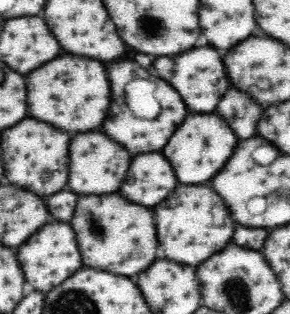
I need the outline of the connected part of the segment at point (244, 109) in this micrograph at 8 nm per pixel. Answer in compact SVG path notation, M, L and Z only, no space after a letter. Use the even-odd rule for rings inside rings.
M231 88L219 102L217 112L229 122L237 138L251 138L255 136L257 120L263 114L263 106L249 98L245 92Z

